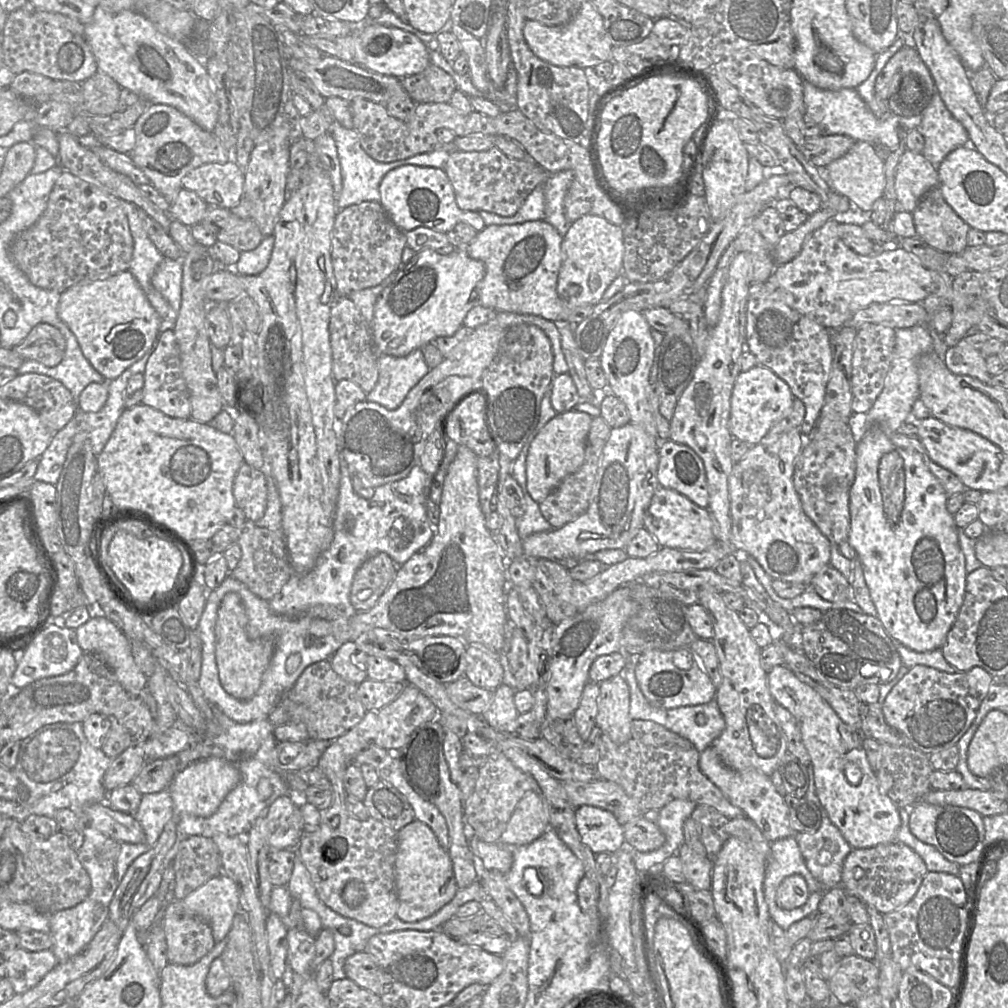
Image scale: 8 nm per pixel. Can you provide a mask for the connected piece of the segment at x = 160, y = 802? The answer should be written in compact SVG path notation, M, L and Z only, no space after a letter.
M168 789L142 796L137 811L133 814L141 824L148 846L160 838L165 825L173 817L174 805Z

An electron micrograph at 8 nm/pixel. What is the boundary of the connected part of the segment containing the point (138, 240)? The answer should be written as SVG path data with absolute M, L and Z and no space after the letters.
M119 200L119 203L127 216L134 241L134 251L127 270L132 273L144 291L154 289L151 286L151 278L164 257L148 237L135 207L123 200Z

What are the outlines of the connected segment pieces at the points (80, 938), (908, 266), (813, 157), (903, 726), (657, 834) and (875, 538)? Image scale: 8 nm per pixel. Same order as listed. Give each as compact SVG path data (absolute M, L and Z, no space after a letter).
M89 824L85 826L83 835L83 844L76 854L90 878L90 891L87 898L75 907L57 911L50 916L52 950L58 963L79 954L100 930L107 920L108 907L119 884L115 861L103 862L99 859L99 850L109 837Z
M829 219L822 227L813 231L809 234L802 246L800 253L791 261L777 265L774 270L774 275L779 286L785 289L787 292L783 294L783 302L789 305L794 310L809 316L810 318L817 321L823 327L828 330L837 330L844 326L846 322L852 317L852 315L858 310L865 308L874 303L885 303L891 300L906 300L909 302L923 302L931 292L932 285L932 274L931 271L924 267L911 253L907 252L904 249L898 248L896 241L889 240L884 245L878 245L878 251L872 255L859 255L850 249L842 240L839 234L839 223L833 219Z
M820 135L804 137L800 148L806 160L815 166L828 166L832 161L845 155L855 144L855 140L845 135Z
M916 665L909 668L891 689L881 704L881 710L886 722L905 734L911 740L913 748L925 754L932 754L957 745L973 723L983 699L994 682L995 678L980 667L951 674L928 666Z
M643 815L636 817L624 826L625 848L631 851L650 852L665 843L665 835L656 822Z
M868 427L862 436L856 441L856 471L855 479L850 489L850 531L847 542L852 546L859 559L865 582L868 586L870 597L876 607L876 617L881 621L885 630L893 638L907 648L916 652L927 652L940 649L945 642L946 636L953 626L965 595L966 577L965 556L959 544L959 528L955 524L953 515L946 508L948 495L939 480L931 473L923 462L921 455L912 448L902 448L894 444L890 438L878 427Z

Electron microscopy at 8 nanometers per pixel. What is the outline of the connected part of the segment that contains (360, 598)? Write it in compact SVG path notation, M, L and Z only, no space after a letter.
M386 553L368 558L357 570L350 591L350 607L355 612L372 609L394 579L398 564Z

